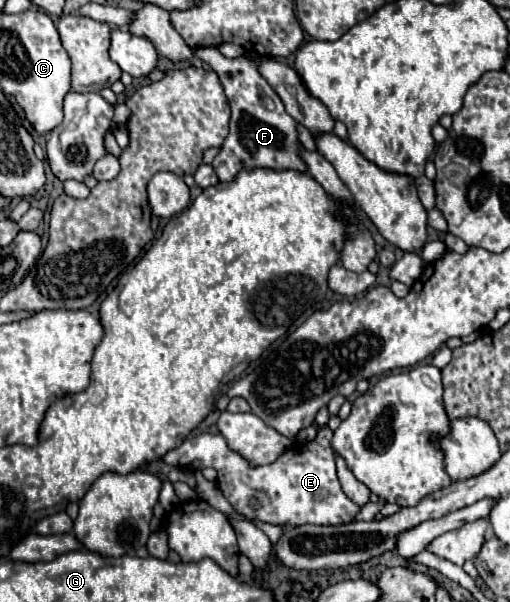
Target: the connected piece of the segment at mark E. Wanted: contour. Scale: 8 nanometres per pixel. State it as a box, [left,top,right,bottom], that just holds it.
[163,426,359,528]

